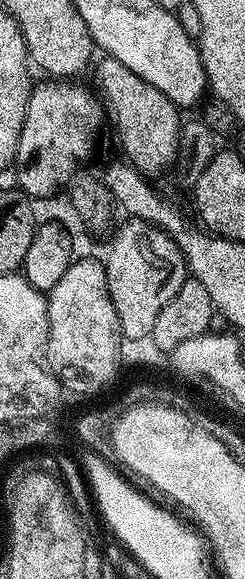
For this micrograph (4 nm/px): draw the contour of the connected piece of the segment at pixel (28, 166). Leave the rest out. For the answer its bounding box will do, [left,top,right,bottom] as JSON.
[16,79,104,199]

